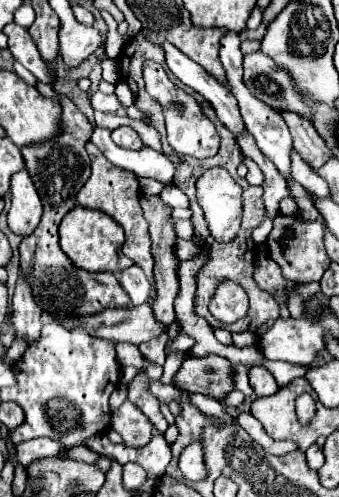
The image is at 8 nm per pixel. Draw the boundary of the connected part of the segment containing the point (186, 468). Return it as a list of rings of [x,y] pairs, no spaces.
[[[192,441],[182,455],[180,455],[180,471],[188,481],[204,481],[206,479],[206,463],[204,463],[204,453],[202,453],[202,443]]]

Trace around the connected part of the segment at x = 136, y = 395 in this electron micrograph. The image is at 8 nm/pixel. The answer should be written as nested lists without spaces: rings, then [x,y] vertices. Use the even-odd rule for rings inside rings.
[[[144,371],[138,373],[132,379],[132,383],[128,385],[128,399],[152,421],[152,425],[160,433],[164,433],[166,431],[166,419],[164,419],[164,415],[160,411],[158,399],[148,391],[148,383],[150,383],[150,379],[146,377],[146,373]]]

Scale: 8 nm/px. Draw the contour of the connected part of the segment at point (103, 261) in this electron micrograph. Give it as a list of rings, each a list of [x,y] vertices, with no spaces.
[[[76,205],[60,223],[60,249],[72,259],[72,263],[84,271],[98,273],[98,271],[110,271],[120,273],[134,265],[132,259],[128,259],[122,253],[124,243],[124,229],[106,213],[90,211],[80,205]]]

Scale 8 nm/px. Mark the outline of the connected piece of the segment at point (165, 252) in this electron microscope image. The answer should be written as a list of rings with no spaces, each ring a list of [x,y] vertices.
[[[142,195],[140,197],[144,217],[148,221],[148,233],[152,241],[152,257],[154,257],[154,285],[156,285],[156,299],[152,301],[152,313],[160,323],[172,323],[174,315],[174,299],[178,295],[178,277],[176,277],[176,265],[178,259],[174,257],[174,243],[176,243],[176,233],[172,229],[172,207],[168,207],[160,197],[150,197]]]

